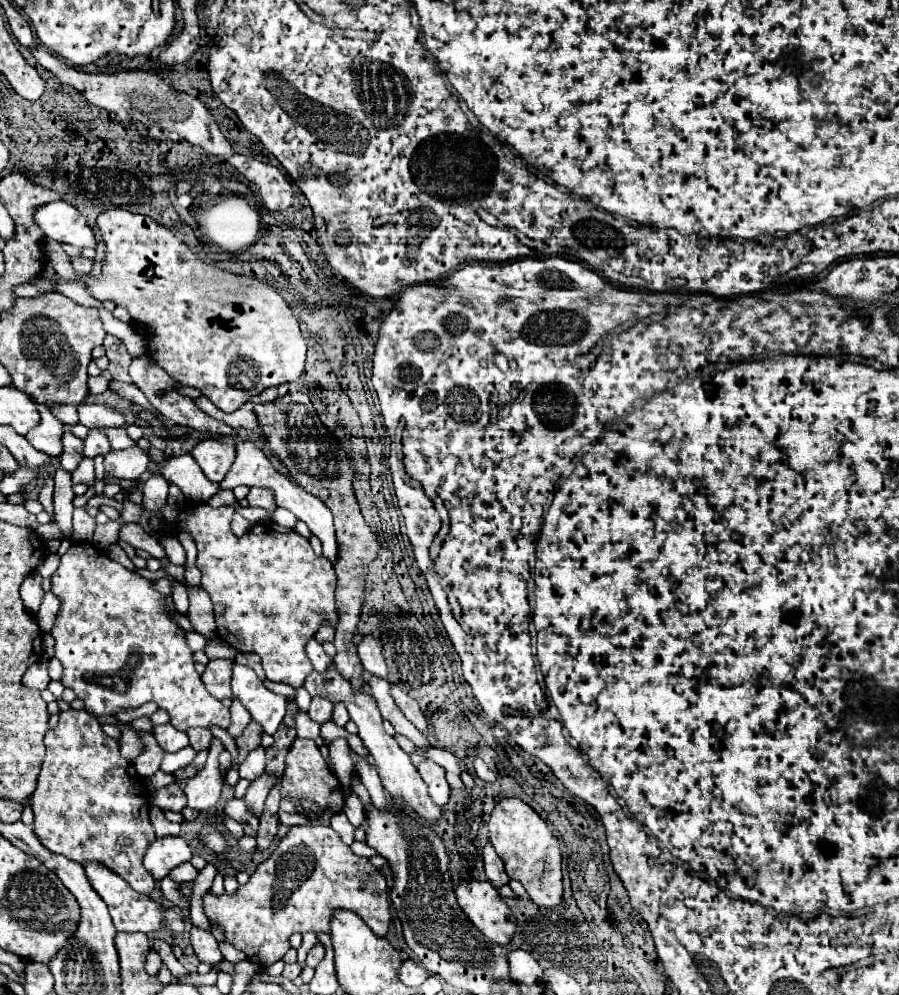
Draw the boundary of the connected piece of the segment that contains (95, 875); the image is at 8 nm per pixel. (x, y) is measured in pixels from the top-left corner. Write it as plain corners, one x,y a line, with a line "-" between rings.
96,860
86,862
84,872
86,872
86,878
92,884
92,888
106,902
118,932
144,932
144,934
148,934
148,932
154,932
154,930
168,930
176,938
182,936
184,920
180,918
180,914
176,910
166,910
158,902
154,902
152,898
148,898
144,894
138,894
136,890
132,890
126,884
126,880
122,880
118,874
114,874
114,870
104,866
102,862
96,862

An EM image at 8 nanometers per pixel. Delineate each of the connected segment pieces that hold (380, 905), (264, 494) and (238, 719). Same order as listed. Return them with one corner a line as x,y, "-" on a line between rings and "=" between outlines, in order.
294,826
290,832
280,840
278,848
266,862
262,862
254,874
250,876
248,884
240,886
236,896
212,896
210,892
204,896
204,912
210,920
218,922
224,932
226,940
246,952
248,960
260,966
270,966
284,958
290,950
290,936
294,932
326,932
330,934
330,920
334,910
352,910
358,914
368,928
384,938
388,934
392,916
388,904
388,884
382,872
370,864
368,858
356,856
330,826
=
252,488
246,500
248,500
250,506
264,508
264,510
268,512
268,516
272,518
272,514
274,514
274,510
276,510
276,502
274,502
274,492
272,492
272,490
266,490
266,488
=
232,698
230,712
232,712
232,724
230,724
228,734
232,738
236,738
236,734
240,734
246,728
246,724
252,720
252,716
244,710
244,706
242,706
242,702
238,702
238,698

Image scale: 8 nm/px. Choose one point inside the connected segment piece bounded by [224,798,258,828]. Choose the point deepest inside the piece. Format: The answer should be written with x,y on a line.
238,809

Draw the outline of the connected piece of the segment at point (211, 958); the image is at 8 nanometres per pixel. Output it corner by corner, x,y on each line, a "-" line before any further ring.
192,926
190,944
192,944
196,956
200,958
200,962
210,964
210,966
218,966
222,962
222,954
220,954
218,942
216,942
216,938
210,932
206,932
206,930
198,928
198,926

